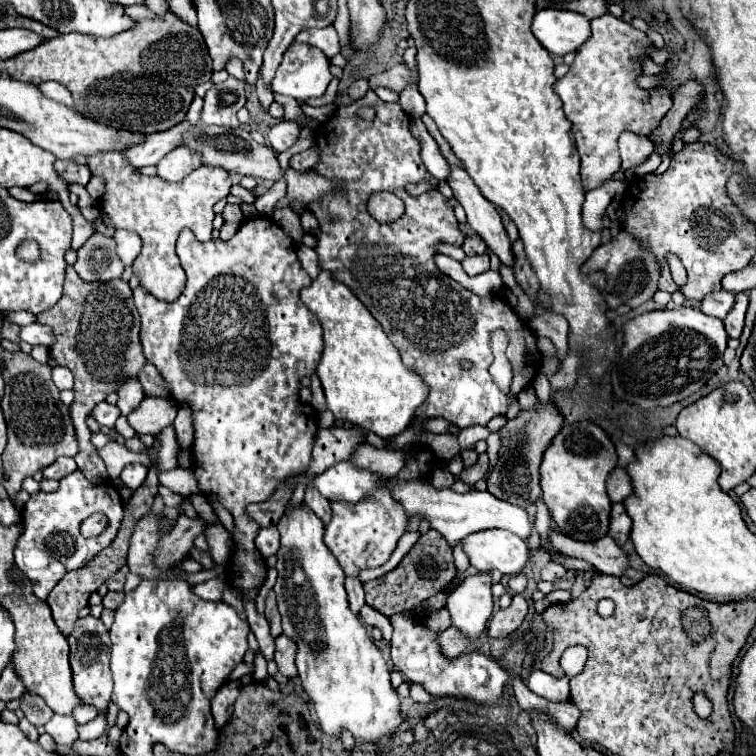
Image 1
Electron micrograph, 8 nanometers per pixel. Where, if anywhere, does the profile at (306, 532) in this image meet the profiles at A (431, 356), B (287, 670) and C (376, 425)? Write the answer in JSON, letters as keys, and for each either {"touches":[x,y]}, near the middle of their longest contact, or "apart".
{"A":"apart","B":{"touches":[296,653]},"C":"apart"}

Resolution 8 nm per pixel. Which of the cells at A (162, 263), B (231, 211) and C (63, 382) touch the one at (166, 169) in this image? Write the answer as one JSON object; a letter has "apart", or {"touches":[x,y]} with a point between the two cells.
{"A":{"touches":[178,180]},"B":"apart","C":"apart"}

